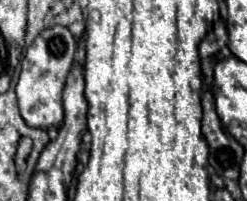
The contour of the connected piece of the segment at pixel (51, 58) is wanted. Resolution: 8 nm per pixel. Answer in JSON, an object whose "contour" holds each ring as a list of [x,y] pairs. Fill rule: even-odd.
{"contour":[[[53,26],[43,30],[35,42],[29,46],[25,60],[21,62],[21,74],[17,82],[17,98],[21,116],[27,124],[35,128],[51,128],[61,126],[63,122],[63,102],[61,92],[65,86],[65,78],[73,66],[75,58],[75,38],[65,26]]]}

